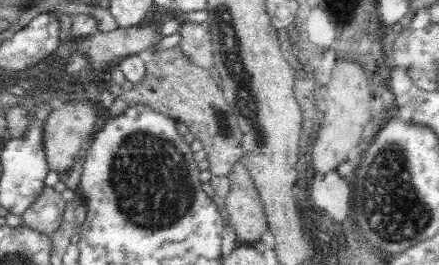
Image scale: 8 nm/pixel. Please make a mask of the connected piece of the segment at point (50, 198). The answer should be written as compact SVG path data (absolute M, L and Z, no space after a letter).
M53 186L43 188L41 195L21 214L22 225L38 233L51 235L63 221L66 201Z

